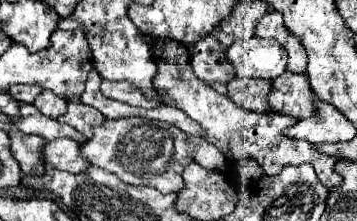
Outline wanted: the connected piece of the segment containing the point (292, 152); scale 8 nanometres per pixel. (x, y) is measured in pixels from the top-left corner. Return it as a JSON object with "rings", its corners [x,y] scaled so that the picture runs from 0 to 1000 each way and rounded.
{"rings":[[[496,190],[496,208],[451,208],[451,281],[440,281],[440,335],[429,344],[429,389],[462,416],[462,462],[473,462],[490,489],[507,489],[535,543],[557,552],[574,579],[574,633],[597,661],[608,661],[625,697],[636,697],[641,724],[675,724],[686,706],[709,706],[742,787],[770,787],[787,769],[787,751],[821,742],[871,742],[899,805],[899,824],[933,860],[955,833],[955,796],[933,778],[933,751],[944,715],[910,706],[877,670],[877,652],[854,633],[821,633],[793,606],[798,579],[821,570],[832,543],[793,516],[770,525],[731,525],[720,507],[686,498],[681,480],[664,480],[647,443],[619,434],[602,416],[585,380],[552,362],[529,299],[529,208],[513,208]]]}

